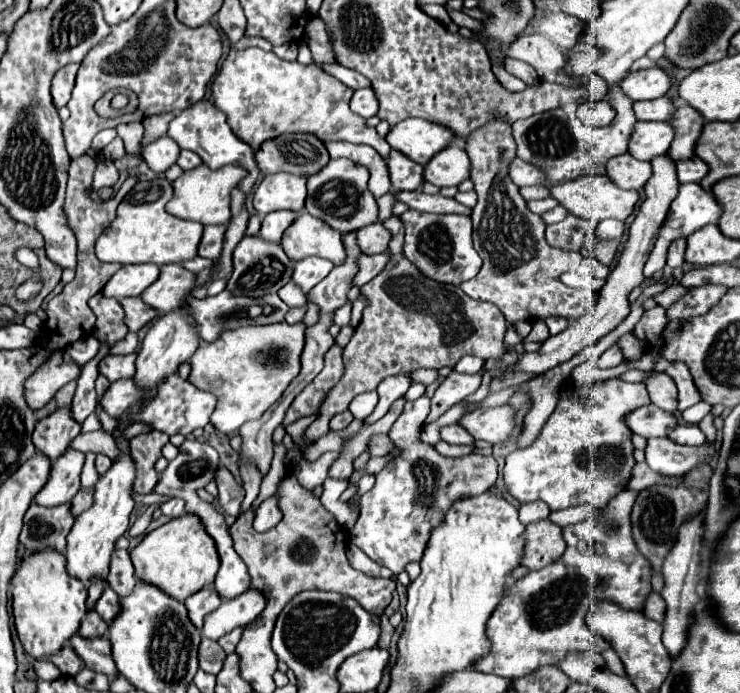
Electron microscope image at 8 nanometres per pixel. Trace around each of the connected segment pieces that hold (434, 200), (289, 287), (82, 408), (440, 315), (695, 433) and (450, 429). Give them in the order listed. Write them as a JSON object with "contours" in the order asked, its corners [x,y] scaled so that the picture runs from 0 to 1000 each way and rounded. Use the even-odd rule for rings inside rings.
{"contours":[[[[538,277],[541,291],[549,291],[554,300],[568,306],[586,309],[638,309],[638,300],[616,291],[614,286],[600,286],[595,280],[573,280],[573,277]]],[[[392,407],[392,410],[386,410],[386,413],[378,418],[378,427],[381,427],[384,433],[389,433],[389,442],[392,442],[392,444],[395,444],[395,442],[414,442],[414,439],[416,439],[416,436],[414,436],[414,433],[416,433],[416,430],[414,430],[414,424],[411,424],[405,416],[400,416],[395,407]],[[400,427],[405,430],[405,433],[403,433],[403,439],[397,439],[397,436],[400,436]],[[392,430],[395,430],[397,436],[392,436]]],[[[138,494],[135,496],[135,505],[132,511],[114,525],[111,531],[111,543],[105,545],[105,560],[103,560],[103,569],[97,574],[97,583],[95,583],[95,597],[97,603],[111,612],[130,589],[130,563],[127,563],[127,548],[132,543],[132,522],[146,511],[146,499]]],[[[538,312],[519,317],[519,326],[530,335],[527,358],[530,375],[522,390],[505,404],[489,413],[489,424],[497,427],[500,439],[489,450],[489,462],[478,476],[478,485],[465,502],[468,540],[459,545],[457,557],[446,563],[441,580],[435,583],[432,600],[411,620],[416,641],[441,629],[441,609],[470,589],[478,571],[508,563],[516,545],[538,537],[559,537],[562,531],[597,531],[614,528],[624,514],[676,517],[689,505],[681,499],[681,470],[684,459],[665,436],[641,433],[614,410],[597,410],[576,401],[557,378],[543,367],[546,323]]],[[[919,612],[914,615],[903,632],[914,641],[922,641],[922,644],[949,644],[954,635],[951,635],[951,626],[943,615],[932,615],[932,612]]],[[[611,612],[597,618],[597,632],[608,641],[639,642],[641,632],[622,615],[622,612]]]]}

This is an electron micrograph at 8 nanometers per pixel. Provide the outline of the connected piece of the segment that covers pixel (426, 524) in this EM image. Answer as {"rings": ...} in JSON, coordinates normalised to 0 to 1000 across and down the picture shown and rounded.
{"rings":[[[568,571],[549,583],[538,606],[530,612],[524,629],[532,649],[541,649],[541,655],[508,684],[503,707],[486,716],[486,745],[473,765],[476,785],[532,828],[541,828],[551,811],[570,805],[581,765],[586,756],[597,753],[597,739],[603,739],[614,722],[630,713],[659,710],[673,687],[673,672],[665,658],[632,655],[624,661],[603,661],[592,655],[586,644],[570,638],[568,623],[578,595],[581,574]]]}

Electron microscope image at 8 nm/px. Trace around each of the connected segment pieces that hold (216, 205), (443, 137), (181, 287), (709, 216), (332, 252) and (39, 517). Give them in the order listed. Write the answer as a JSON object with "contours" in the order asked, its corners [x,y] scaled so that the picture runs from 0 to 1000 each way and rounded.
{"contours":[[[[278,237],[249,248],[235,263],[235,286],[224,294],[224,303],[232,312],[249,315],[249,317],[268,317],[270,323],[308,323],[311,317],[311,277],[324,266],[327,257],[335,254],[335,245],[330,245],[324,237],[300,240],[295,245],[284,245]]],[[[549,170],[549,176],[535,179],[524,190],[522,205],[549,222],[554,231],[576,240],[586,222],[592,222],[611,205],[611,199],[614,190],[603,182],[592,182],[570,170]]],[[[224,381],[219,384],[214,407],[192,424],[192,433],[216,450],[232,450],[249,439],[249,430],[257,424],[262,407],[265,395],[251,390],[246,381]]],[[[919,266],[916,283],[911,286],[911,291],[908,291],[908,297],[905,297],[905,303],[903,303],[903,312],[900,312],[895,329],[892,329],[892,341],[889,341],[889,346],[886,346],[886,355],[884,355],[884,361],[878,364],[878,372],[876,372],[873,384],[870,384],[870,398],[878,401],[886,390],[897,387],[900,361],[903,361],[905,349],[911,349],[911,346],[916,346],[916,343],[927,343],[927,341],[932,341],[935,335],[946,332],[949,326],[954,326],[954,323],[959,323],[959,320],[970,320],[973,312],[976,312],[976,297],[968,291],[965,280],[954,277],[946,266]]],[[[408,306],[389,326],[381,343],[381,358],[392,375],[408,375],[416,369],[432,369],[449,381],[468,375],[468,358],[459,346],[459,335],[416,306]]],[[[43,724],[32,745],[27,782],[35,788],[35,797],[51,797],[59,791],[76,791],[78,797],[86,797],[95,759],[100,759],[95,724],[70,733]]]]}

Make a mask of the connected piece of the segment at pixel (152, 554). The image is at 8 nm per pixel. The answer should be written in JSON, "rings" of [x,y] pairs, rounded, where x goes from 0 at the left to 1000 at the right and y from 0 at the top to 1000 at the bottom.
{"rings":[[[254,739],[200,768],[195,779],[176,797],[176,802],[186,834],[208,840],[214,848],[224,851],[224,857],[241,863],[243,869],[249,869],[257,857],[268,854],[270,848],[286,846],[297,820],[295,794],[286,773],[278,768],[270,747]]]}

